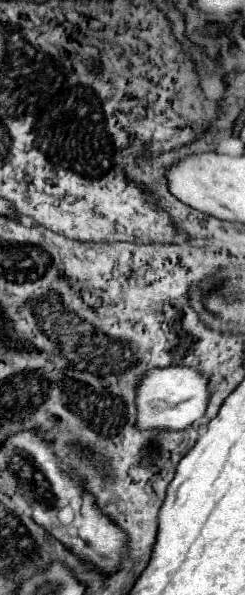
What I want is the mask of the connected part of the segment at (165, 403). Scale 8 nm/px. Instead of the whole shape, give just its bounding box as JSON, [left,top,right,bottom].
[136,366,208,430]

